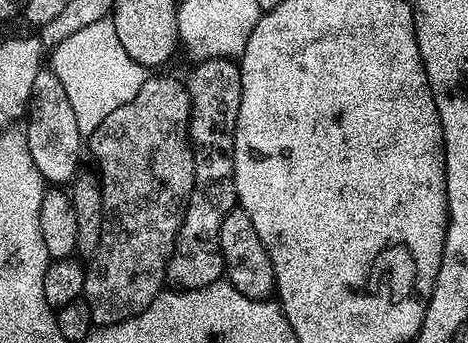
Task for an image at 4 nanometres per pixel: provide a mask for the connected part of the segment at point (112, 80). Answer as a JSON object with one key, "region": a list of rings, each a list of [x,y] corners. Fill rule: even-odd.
{"region":[[[110,19],[92,23],[58,43],[50,53],[50,71],[58,83],[66,87],[70,107],[74,115],[78,115],[81,135],[92,134],[110,111],[118,111],[122,103],[130,103],[146,79],[144,66],[134,63],[134,59],[126,55],[126,47],[122,47],[118,31],[114,31],[114,23]]]}

